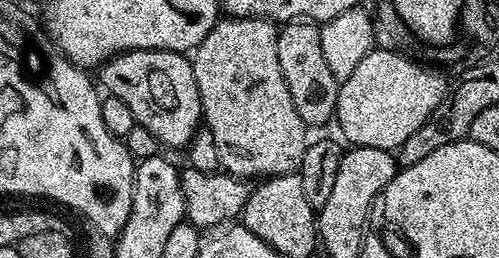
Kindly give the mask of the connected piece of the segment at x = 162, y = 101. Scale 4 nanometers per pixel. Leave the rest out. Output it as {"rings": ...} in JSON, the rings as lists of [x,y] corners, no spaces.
{"rings":[[[125,51],[112,56],[107,63],[99,68],[99,82],[105,83],[107,94],[126,101],[130,113],[134,113],[139,126],[150,129],[154,137],[160,142],[161,148],[180,147],[187,148],[188,142],[195,137],[196,132],[202,126],[202,112],[200,98],[198,97],[198,85],[194,81],[194,69],[192,60],[187,54],[179,51]]]}

